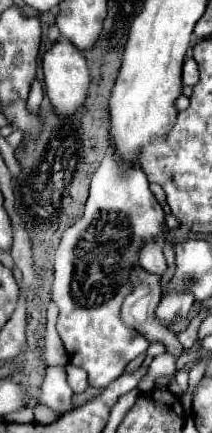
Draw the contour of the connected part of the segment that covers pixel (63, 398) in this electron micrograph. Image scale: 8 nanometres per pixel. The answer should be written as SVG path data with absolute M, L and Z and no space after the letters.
M63 366L47 368L47 374L41 386L41 394L39 394L39 404L51 408L59 416L73 410L73 390L65 382Z

